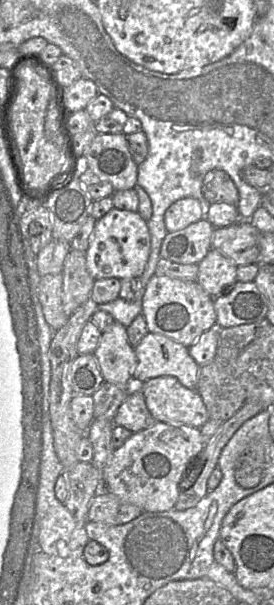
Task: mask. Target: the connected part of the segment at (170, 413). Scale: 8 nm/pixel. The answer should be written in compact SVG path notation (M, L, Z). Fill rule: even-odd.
M160 376L138 385L154 422L201 428L209 419L196 389L188 389L172 376Z

